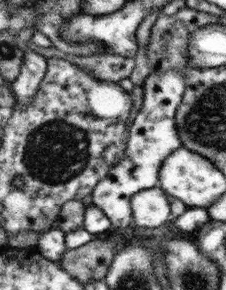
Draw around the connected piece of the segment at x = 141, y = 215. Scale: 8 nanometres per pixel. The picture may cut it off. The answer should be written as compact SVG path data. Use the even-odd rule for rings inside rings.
M159 187L136 193L130 198L130 207L136 226L142 226L142 228L169 226L172 220L168 201Z

